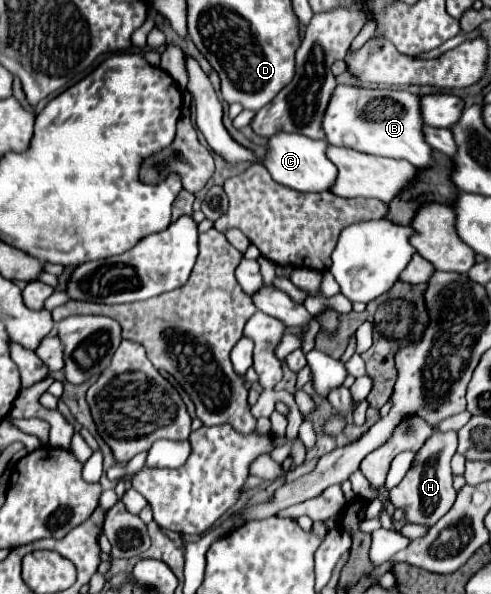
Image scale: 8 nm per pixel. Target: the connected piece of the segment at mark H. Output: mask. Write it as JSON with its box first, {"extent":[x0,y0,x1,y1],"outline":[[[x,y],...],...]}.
{"extent":[389,430,457,526],"outline":[[[435,430],[425,444],[415,454],[415,460],[405,474],[405,478],[389,492],[391,502],[395,508],[405,508],[405,518],[415,524],[433,526],[455,502],[457,490],[453,488],[453,472],[451,472],[451,458],[457,450],[457,430],[441,432]]]}

